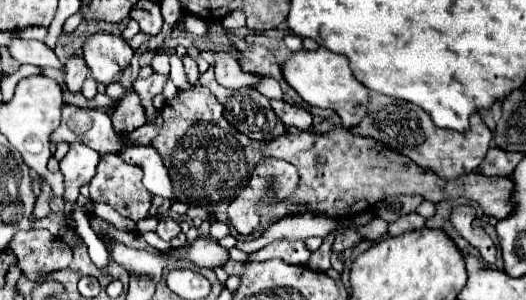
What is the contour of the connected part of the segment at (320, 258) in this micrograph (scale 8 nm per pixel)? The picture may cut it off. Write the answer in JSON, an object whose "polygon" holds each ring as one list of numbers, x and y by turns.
{"polygon":[[334,236,324,238,324,244,316,252,312,252,310,260,306,262,308,268,312,268,316,272,324,272,324,270,330,268,330,248,332,248,332,240,334,240]]}

